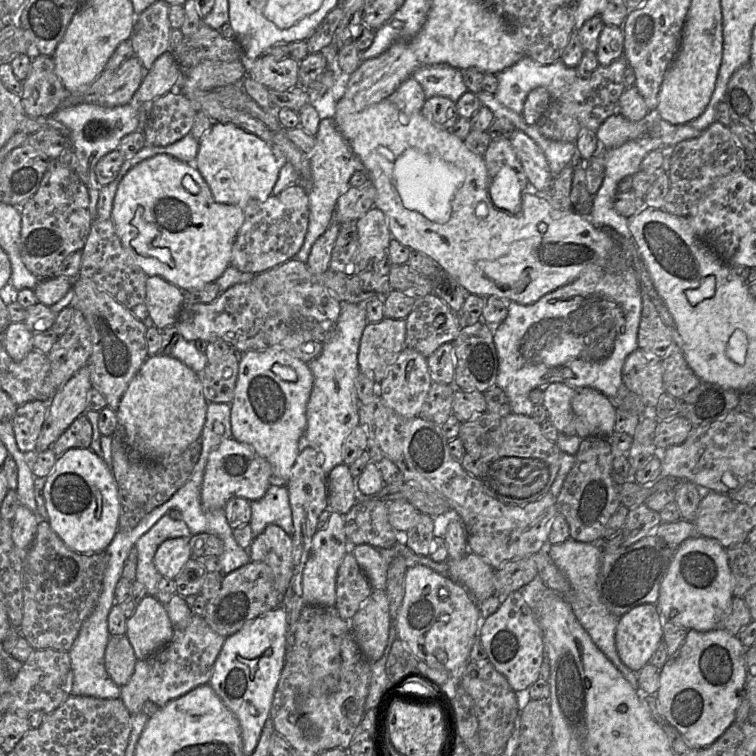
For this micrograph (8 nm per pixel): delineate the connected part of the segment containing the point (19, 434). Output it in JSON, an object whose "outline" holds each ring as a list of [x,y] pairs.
{"outline":[[[33,400],[18,406],[11,422],[17,445],[23,453],[35,452],[47,410],[48,402],[43,400]]]}

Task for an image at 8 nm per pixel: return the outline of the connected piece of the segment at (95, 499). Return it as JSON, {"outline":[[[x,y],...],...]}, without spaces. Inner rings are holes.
{"outline":[[[71,448],[58,456],[43,489],[48,521],[64,544],[82,554],[105,552],[119,529],[120,502],[111,468],[90,448]]]}

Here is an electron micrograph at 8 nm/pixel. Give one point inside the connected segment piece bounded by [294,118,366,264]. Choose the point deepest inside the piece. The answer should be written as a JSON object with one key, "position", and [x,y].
{"position":[332,161]}

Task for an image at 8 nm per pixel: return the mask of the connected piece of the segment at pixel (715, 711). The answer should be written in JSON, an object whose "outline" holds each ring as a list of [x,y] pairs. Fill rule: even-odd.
{"outline":[[[722,627],[706,632],[688,630],[684,643],[660,669],[659,688],[655,693],[660,711],[666,721],[675,727],[686,742],[694,748],[714,743],[735,721],[736,711],[744,696],[746,681],[746,647],[737,635]]]}

